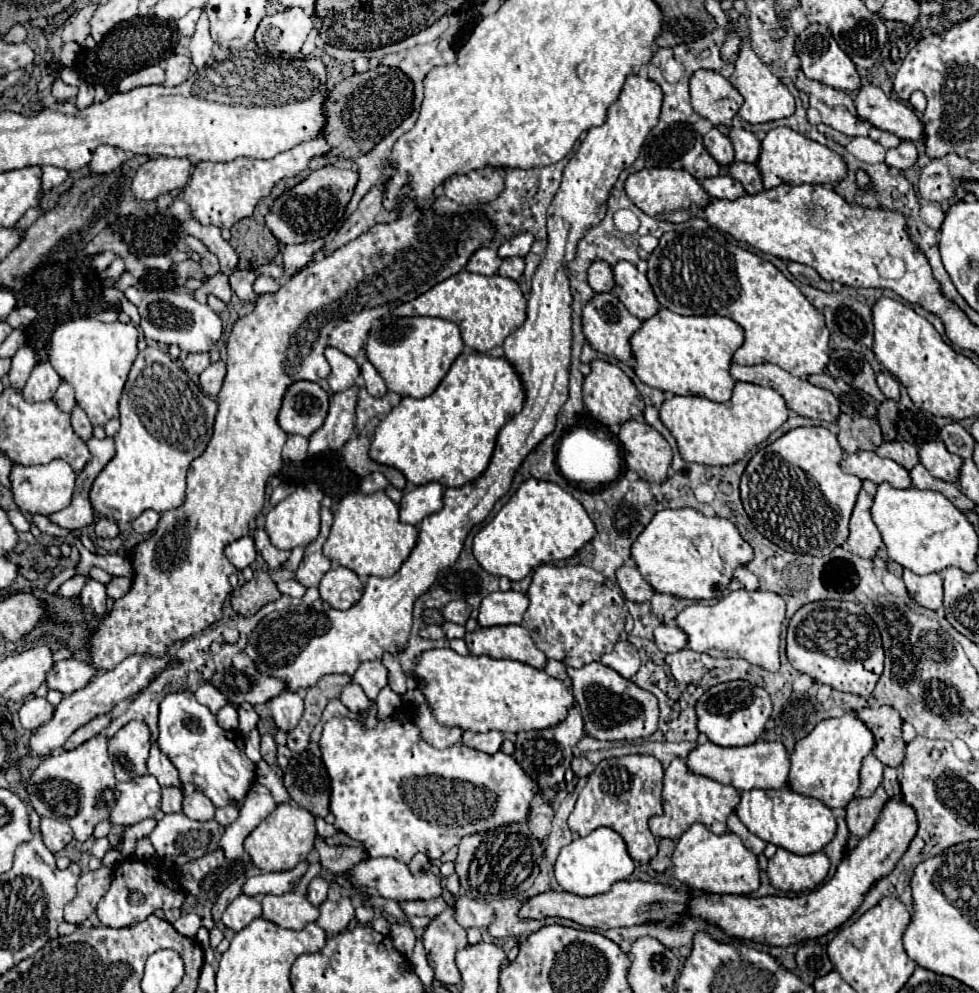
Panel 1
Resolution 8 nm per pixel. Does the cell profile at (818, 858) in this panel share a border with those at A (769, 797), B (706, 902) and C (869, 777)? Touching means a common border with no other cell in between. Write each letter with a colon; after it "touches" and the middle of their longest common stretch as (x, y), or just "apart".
A: touches (798, 853)
B: touches (809, 890)
C: apart

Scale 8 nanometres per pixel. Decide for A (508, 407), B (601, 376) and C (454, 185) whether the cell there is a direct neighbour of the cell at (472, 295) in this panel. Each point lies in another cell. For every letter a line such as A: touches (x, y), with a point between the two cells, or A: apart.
A: touches (478, 351)
B: apart
C: apart

